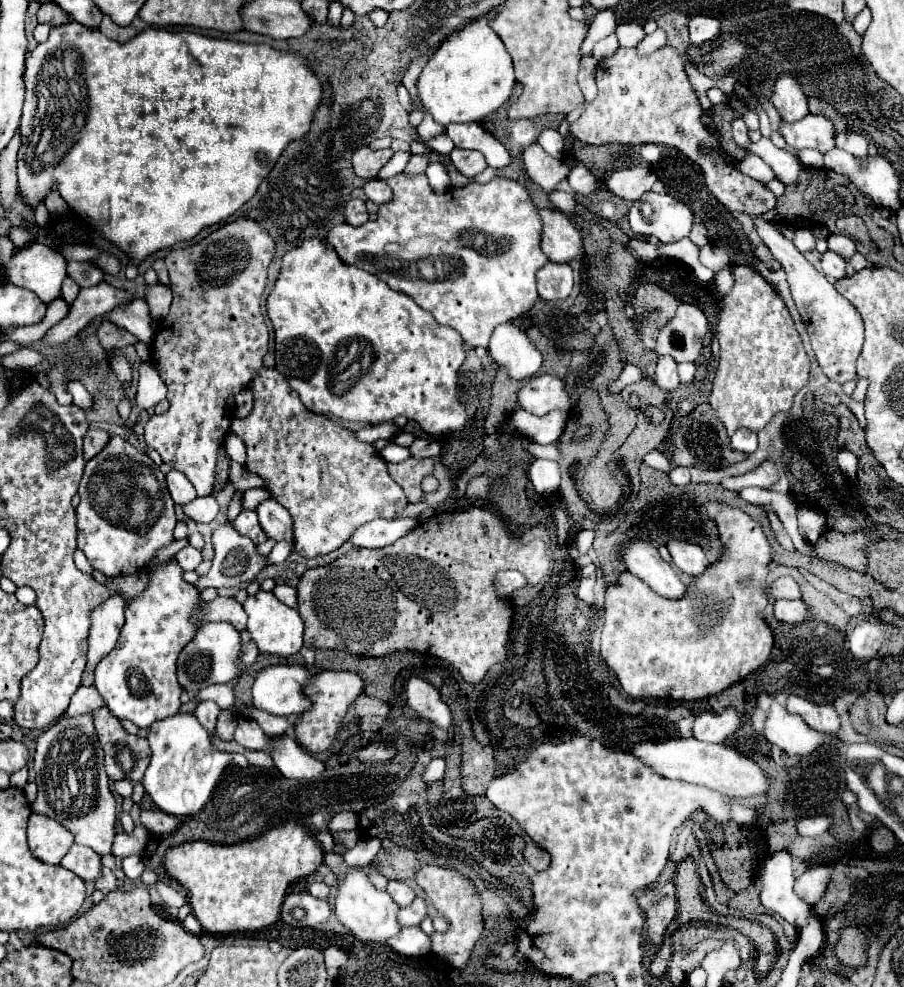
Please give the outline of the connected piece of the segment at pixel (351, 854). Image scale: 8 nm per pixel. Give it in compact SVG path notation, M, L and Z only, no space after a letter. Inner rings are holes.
M362 840L352 850L346 852L344 862L350 868L364 868L374 860L378 850L380 850L380 840Z

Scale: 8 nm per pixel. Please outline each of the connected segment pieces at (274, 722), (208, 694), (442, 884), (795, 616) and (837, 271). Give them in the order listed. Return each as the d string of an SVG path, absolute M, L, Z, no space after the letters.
M254 708L244 710L244 716L256 720L258 726L260 726L268 736L284 734L288 728L294 728L294 726L298 724L298 720L302 718L300 714L292 714L292 716L274 716L274 714L266 714L266 712L262 712L262 710L254 710Z
M210 686L210 688L204 688L196 694L196 700L198 702L204 702L204 700L212 700L216 702L220 708L232 708L234 704L234 694L232 694L232 688L230 686Z
M424 864L416 870L416 884L428 894L428 898L432 900L432 904L436 906L436 910L450 920L450 930L446 934L438 934L434 932L434 942L432 942L432 952L448 962L454 968L464 968L472 946L476 944L476 940L482 934L484 928L484 918L482 918L482 898L480 898L480 890L476 888L476 884L472 880L468 880L466 876L462 876L458 870L448 868L448 866L436 866L436 864Z
M776 600L774 616L788 624L800 624L806 620L806 606L802 600Z
M830 250L822 254L822 262L820 264L822 264L822 272L826 276L830 276L830 278L836 278L836 280L846 274L846 266L848 266L838 254L834 254Z

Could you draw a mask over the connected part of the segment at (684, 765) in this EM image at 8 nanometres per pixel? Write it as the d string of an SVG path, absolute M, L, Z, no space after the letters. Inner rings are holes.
M696 738L686 740L666 740L666 742L642 742L630 750L644 764L650 764L658 774L672 780L684 780L690 784L700 784L712 788L724 796L754 796L766 794L770 790L770 776L752 758L738 756L736 750L724 744L706 744Z

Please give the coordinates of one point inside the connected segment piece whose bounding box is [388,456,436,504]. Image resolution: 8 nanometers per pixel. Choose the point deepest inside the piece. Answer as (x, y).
(409, 474)

